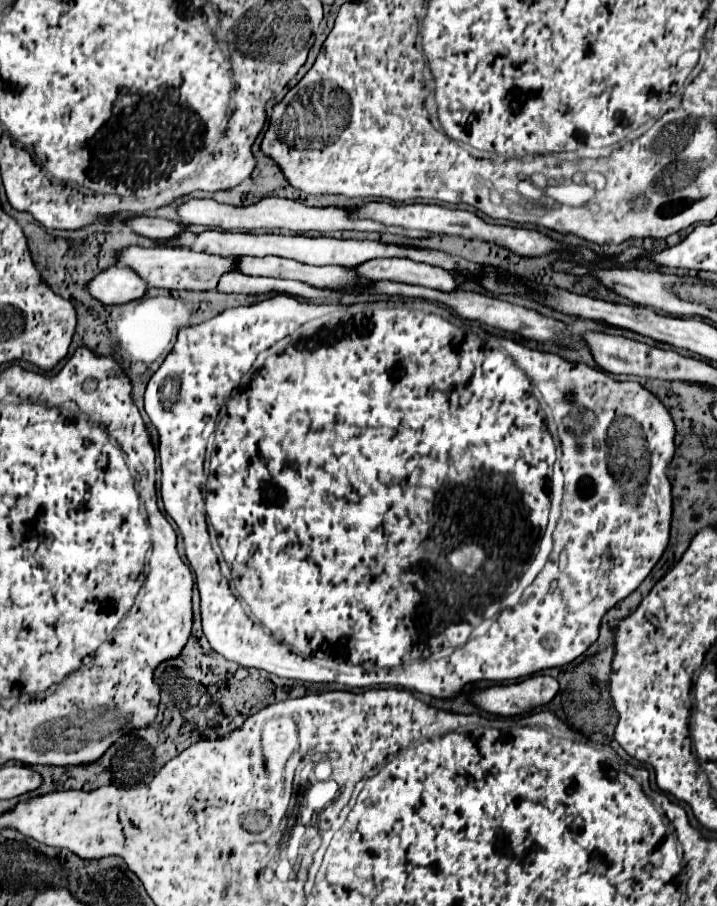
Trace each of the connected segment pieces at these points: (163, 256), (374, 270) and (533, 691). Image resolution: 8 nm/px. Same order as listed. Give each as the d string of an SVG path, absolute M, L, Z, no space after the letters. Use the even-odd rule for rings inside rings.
M129 246L119 252L119 262L137 270L137 274L151 286L151 288L169 288L169 290L215 290L219 278L225 272L237 270L239 258L223 258L211 256L203 252L191 252L183 248L141 248Z
M403 258L369 260L359 264L355 270L359 276L369 280L395 280L395 282L417 284L441 292L453 292L457 288L457 282L449 272Z
M535 674L517 684L477 690L473 692L471 702L491 714L519 716L535 710L537 706L551 702L557 692L559 692L559 682L553 676Z

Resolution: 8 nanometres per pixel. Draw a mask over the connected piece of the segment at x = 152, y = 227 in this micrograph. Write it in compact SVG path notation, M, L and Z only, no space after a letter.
M139 216L127 222L129 228L133 228L137 234L147 236L147 238L157 238L157 240L171 240L181 236L187 230L187 224L177 222L177 220L165 220L165 218L147 218Z

